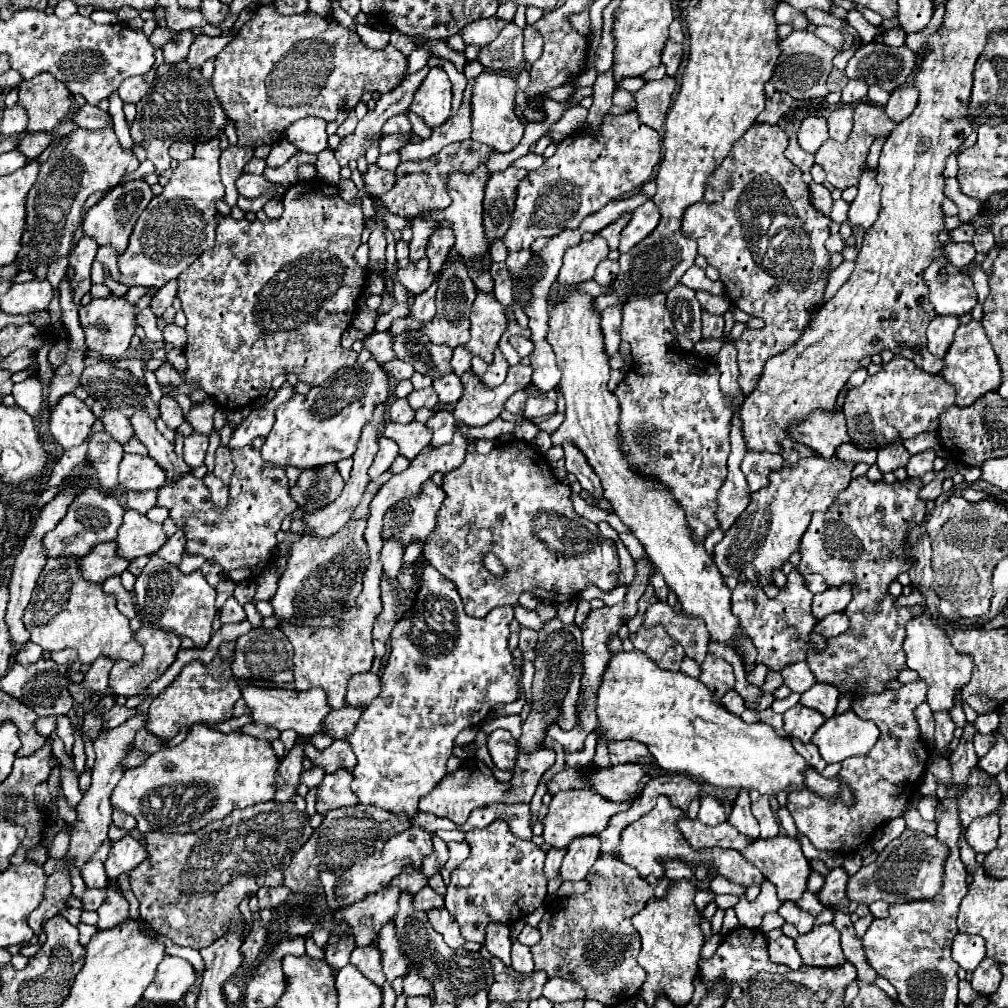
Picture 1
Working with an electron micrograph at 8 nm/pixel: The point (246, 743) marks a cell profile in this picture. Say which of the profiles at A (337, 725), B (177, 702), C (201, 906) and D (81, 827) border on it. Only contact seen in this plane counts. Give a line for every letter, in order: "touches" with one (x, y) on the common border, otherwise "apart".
A: apart
B: touches (200, 723)
C: touches (208, 822)
D: touches (113, 789)

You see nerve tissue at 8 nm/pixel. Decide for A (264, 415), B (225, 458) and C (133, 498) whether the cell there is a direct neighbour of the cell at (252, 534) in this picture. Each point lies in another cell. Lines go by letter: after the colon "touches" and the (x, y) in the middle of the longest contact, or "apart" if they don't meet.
A: touches (249, 443)
B: touches (234, 466)
C: touches (156, 497)

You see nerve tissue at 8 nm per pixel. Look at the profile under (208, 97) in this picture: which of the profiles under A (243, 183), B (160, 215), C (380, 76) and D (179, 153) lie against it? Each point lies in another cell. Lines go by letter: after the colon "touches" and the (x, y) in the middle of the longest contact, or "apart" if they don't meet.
A: apart
B: touches (206, 141)
C: touches (219, 99)
D: touches (177, 141)

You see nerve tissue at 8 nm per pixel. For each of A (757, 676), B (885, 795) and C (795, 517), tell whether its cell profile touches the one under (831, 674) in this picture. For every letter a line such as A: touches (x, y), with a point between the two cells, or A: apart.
A: apart
B: touches (871, 693)
C: touches (821, 511)

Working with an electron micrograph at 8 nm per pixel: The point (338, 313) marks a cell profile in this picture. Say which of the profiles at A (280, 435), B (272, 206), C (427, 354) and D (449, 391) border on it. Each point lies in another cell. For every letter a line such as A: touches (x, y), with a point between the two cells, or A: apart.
A: touches (334, 374)
B: touches (283, 211)
C: apart
D: apart

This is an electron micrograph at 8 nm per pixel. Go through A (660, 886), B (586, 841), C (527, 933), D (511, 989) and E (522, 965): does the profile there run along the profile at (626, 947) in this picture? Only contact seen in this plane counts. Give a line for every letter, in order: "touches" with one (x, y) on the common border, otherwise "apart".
A: touches (651, 886)
B: touches (591, 866)
C: touches (539, 939)
D: touches (544, 971)
E: touches (532, 958)

